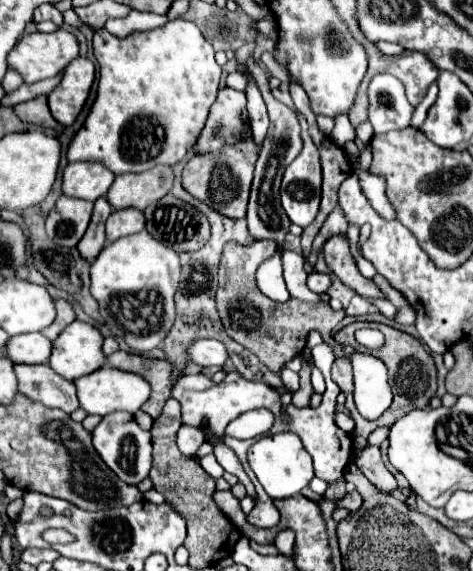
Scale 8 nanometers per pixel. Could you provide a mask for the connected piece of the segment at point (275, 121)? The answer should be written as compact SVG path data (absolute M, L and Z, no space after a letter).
M250 56L246 60L246 68L248 68L248 74L254 78L264 102L266 102L266 108L268 108L268 116L270 116L270 128L268 128L268 134L264 138L264 144L262 144L262 150L260 150L260 158L256 162L256 172L254 172L254 182L252 182L252 192L250 192L250 202L248 202L248 212L246 212L246 220L248 220L248 230L250 234L256 238L256 240L262 240L262 238L268 238L268 240L274 240L280 248L282 248L282 240L284 236L288 234L288 226L290 226L290 220L280 204L280 180L282 180L282 174L286 170L286 166L300 154L302 150L302 136L300 136L300 122L298 122L298 116L294 110L290 110L288 106L280 104L272 92L270 92L270 86L268 86L268 76L266 76L266 70L262 66L258 66L254 62L254 58Z

